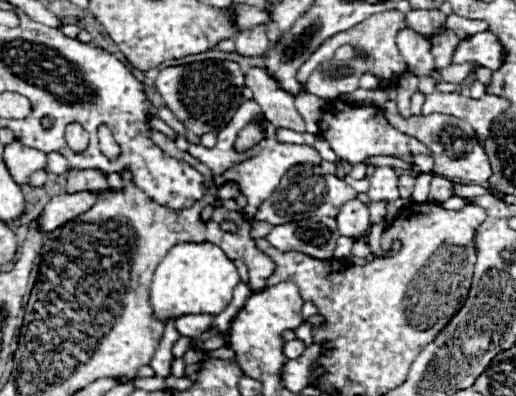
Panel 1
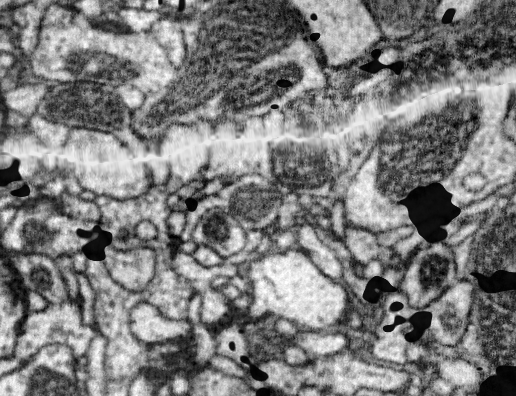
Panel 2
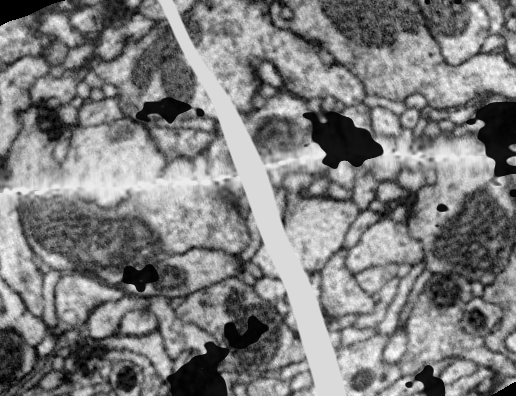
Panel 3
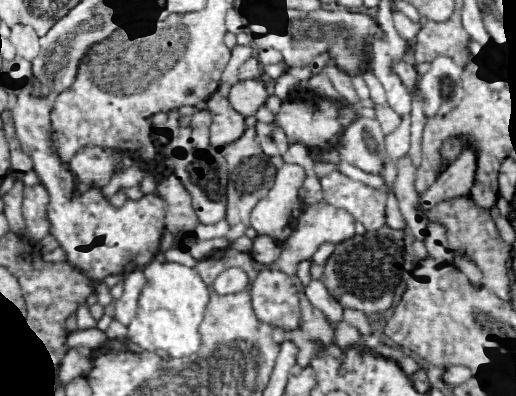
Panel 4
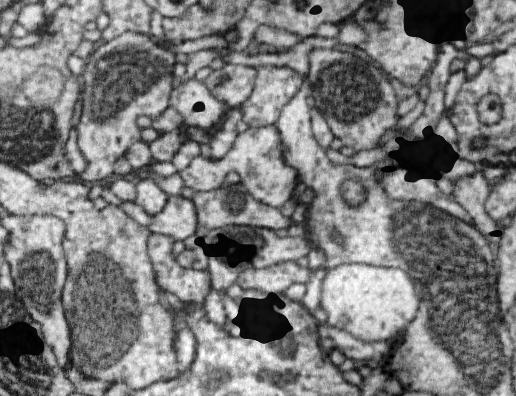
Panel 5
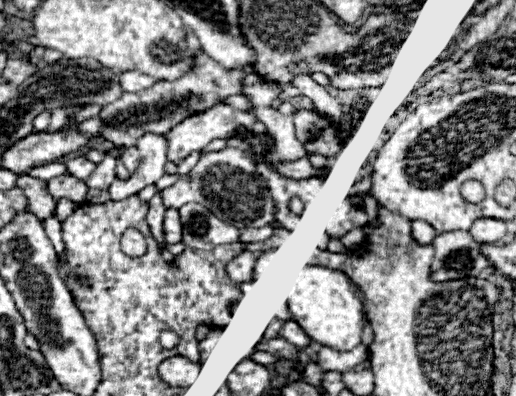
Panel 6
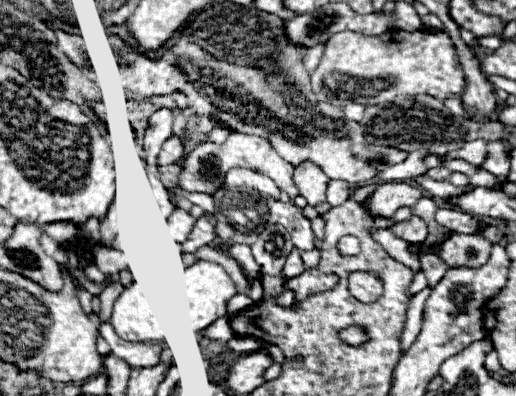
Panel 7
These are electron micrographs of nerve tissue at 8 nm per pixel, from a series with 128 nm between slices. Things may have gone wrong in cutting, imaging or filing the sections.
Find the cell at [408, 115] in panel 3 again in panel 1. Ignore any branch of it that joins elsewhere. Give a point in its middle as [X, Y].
[406, 183]

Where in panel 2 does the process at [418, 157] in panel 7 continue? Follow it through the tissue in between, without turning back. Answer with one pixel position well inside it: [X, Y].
[53, 135]

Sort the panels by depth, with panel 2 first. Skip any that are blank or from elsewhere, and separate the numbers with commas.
2, 7, 6, 1, 4, 5, 3

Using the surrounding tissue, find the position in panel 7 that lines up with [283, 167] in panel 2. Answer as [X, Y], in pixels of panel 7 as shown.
[216, 178]

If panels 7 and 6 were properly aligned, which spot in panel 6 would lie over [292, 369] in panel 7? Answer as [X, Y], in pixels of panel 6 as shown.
[181, 349]

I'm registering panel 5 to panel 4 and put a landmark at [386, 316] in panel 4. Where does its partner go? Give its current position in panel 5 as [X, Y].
[393, 88]

